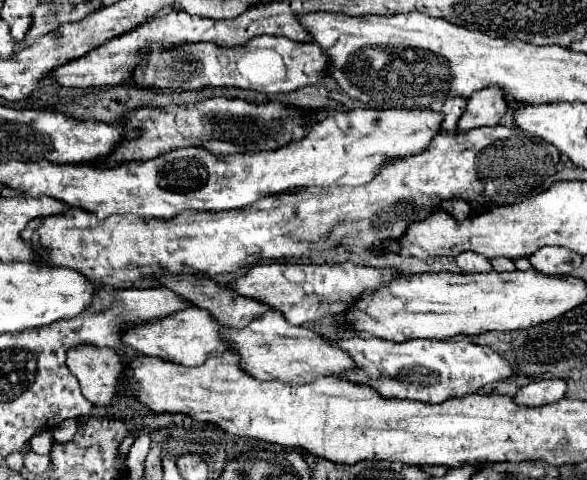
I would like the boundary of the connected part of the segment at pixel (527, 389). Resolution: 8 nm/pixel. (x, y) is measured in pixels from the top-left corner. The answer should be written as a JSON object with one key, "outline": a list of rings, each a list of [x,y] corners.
{"outline":[[[531,379],[513,397],[519,405],[547,405],[565,397],[567,383],[563,379]]]}

